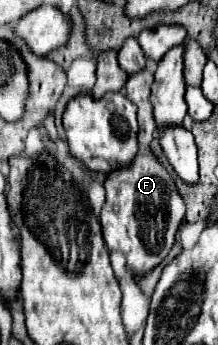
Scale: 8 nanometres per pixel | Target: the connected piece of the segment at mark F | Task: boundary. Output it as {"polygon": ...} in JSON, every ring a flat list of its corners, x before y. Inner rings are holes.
{"polygon":[[152,152,144,156,138,154,130,168,112,172,104,182,104,188,106,202,100,212,104,242,108,250,118,250,126,256,126,268,132,278,144,276,156,268,174,246,174,236,186,210,184,202,176,192,170,174,158,164]]}

